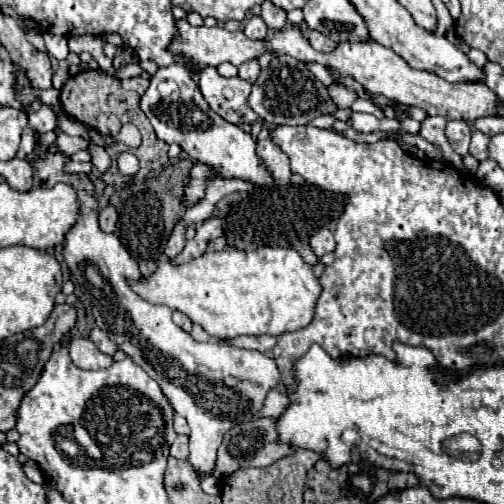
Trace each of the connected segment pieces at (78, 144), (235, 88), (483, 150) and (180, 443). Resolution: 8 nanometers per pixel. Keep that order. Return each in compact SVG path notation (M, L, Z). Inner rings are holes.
M56 129L56 133L58 133L56 145L58 145L64 153L68 153L68 155L74 155L74 153L78 153L80 149L86 149L86 147L88 147L88 141L82 139L82 137L70 137L70 135L62 133L60 129Z
M206 67L200 75L200 91L208 105L230 123L254 123L260 117L248 107L250 83L240 77L220 77L214 67Z
M472 131L472 141L470 141L470 149L468 153L472 157L476 157L478 161L484 161L488 157L488 135L480 133L480 131Z
M178 435L176 441L170 445L170 455L176 459L188 459L188 437Z

